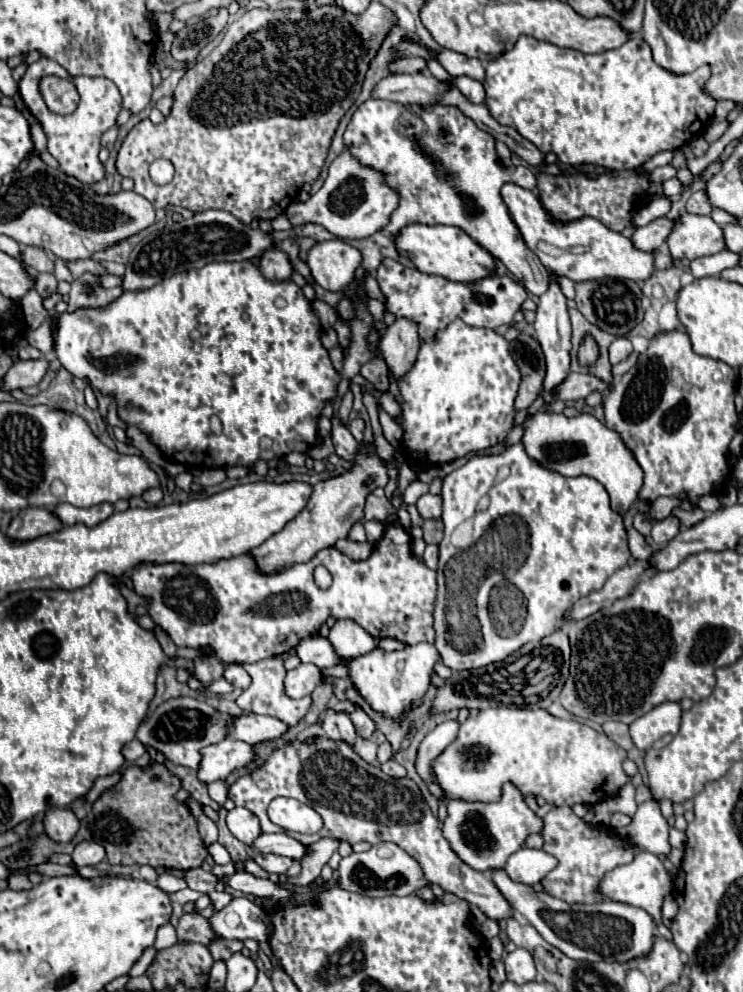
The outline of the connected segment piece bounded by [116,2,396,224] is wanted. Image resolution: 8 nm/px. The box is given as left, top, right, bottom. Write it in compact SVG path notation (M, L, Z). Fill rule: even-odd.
M372 2L362 16L350 14L350 12L342 10L340 6L320 6L320 8L310 8L310 10L302 10L302 12L300 10L260 10L260 8L246 12L242 18L238 18L226 30L222 42L206 58L202 58L196 66L186 70L186 74L182 76L182 80L178 82L176 90L174 90L174 106L172 106L172 112L168 114L168 118L162 124L152 124L146 118L142 122L138 122L128 132L128 136L122 142L122 148L118 152L118 160L116 160L118 172L122 176L132 178L134 184L136 184L134 192L142 194L148 202L152 202L154 208L164 208L168 204L174 204L174 206L184 206L184 208L188 208L192 212L204 212L204 210L210 210L210 208L226 210L226 212L234 214L244 224L250 224L252 220L262 220L262 218L268 218L268 220L276 218L278 214L282 214L288 208L288 204L298 194L298 190L302 188L304 182L312 184L320 176L320 170L324 166L324 160L326 160L334 130L336 130L340 118L344 116L344 112L358 98L360 88L362 88L362 80L364 80L364 74L368 70L370 60L376 56L376 52L378 52L382 40L386 38L388 30L392 30L394 26L396 26L396 14L388 6L384 6L380 2ZM158 158L168 158L174 164L176 174L174 174L170 184L158 186L148 176L150 164L154 160L158 160Z

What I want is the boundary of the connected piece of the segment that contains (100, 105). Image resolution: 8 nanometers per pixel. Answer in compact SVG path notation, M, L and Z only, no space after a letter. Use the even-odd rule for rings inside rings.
M40 58L38 62L30 64L26 74L22 76L22 80L18 82L18 92L26 104L26 108L36 116L36 120L40 122L44 134L46 134L46 150L58 160L60 170L68 176L78 178L84 184L96 184L104 178L104 164L98 158L100 152L100 138L102 134L116 124L118 112L122 110L120 106L120 90L116 90L114 82L108 82L108 78L88 78L88 76L76 76L72 78L72 82L78 88L80 94L80 102L78 108L68 114L68 116L60 116L48 110L42 94L40 94L40 80L46 76L60 76L60 78L68 78L68 72L58 64L52 62L50 58Z

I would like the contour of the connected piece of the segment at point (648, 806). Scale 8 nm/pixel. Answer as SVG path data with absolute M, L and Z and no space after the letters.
M653 799L640 804L631 824L628 828L624 828L626 838L630 838L632 842L636 842L638 846L642 846L652 854L666 856L666 858L672 850L668 842L668 832L670 832L670 826L662 816L658 802Z

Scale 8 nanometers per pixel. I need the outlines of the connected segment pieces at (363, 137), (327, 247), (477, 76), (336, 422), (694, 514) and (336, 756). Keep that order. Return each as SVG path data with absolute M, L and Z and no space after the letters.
M388 100L364 102L352 114L342 138L352 158L356 158L362 166L372 166L376 172L384 174L388 186L400 194L398 208L392 212L388 226L384 226L390 236L396 236L404 226L416 222L458 226L480 246L484 246L496 260L500 260L528 292L542 296L548 290L546 268L542 266L540 258L528 250L518 226L508 214L508 206L504 206L504 200L500 198L500 188L508 182L534 192L536 176L530 168L502 164L496 152L496 140L488 132L482 132L468 116L462 114L462 110L456 110L456 106L416 106Z
M336 238L316 242L306 254L306 264L318 286L342 292L354 280L354 272L362 264L362 254L348 242Z
M428 48L428 52L430 52L430 56L438 58L438 62L446 68L446 72L450 76L470 76L474 80L484 80L484 66L480 60L454 52L454 50L448 50L448 48L444 48L440 52Z
M332 416L332 442L338 456L342 456L348 462L354 458L358 442L352 438L348 424L344 424L338 416Z
M678 506L678 508L674 508L674 510L672 510L672 516L676 516L676 518L680 520L680 526L682 526L682 528L688 528L688 526L698 524L698 522L704 518L704 512L702 512L700 508L686 512L686 510L682 510L682 508Z
M316 736L310 742L296 738L282 748L276 748L260 768L238 778L228 788L228 798L236 806L248 808L260 818L262 832L284 832L266 818L266 808L276 796L296 798L312 806L324 820L322 830L316 834L306 836L288 832L298 842L308 846L324 836L346 840L350 844L394 842L420 864L424 878L428 878L430 884L438 884L442 890L468 900L488 918L500 920L512 914L512 906L494 886L490 874L470 868L450 848L448 840L442 836L438 818L430 812L416 782L410 778L392 778L384 774L380 768L364 762L356 754L354 746L348 746L346 742L332 742L326 736Z

